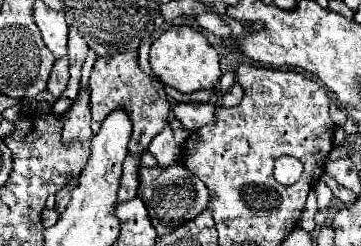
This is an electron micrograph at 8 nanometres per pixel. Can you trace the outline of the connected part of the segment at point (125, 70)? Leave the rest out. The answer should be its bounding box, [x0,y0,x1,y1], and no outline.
[90,51,170,155]

